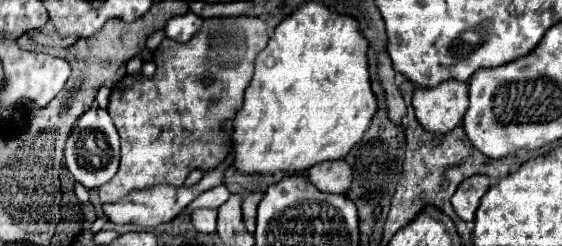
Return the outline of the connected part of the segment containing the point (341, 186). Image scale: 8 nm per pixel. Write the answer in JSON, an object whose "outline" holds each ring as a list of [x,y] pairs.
{"outline":[[[328,161],[318,163],[308,171],[310,181],[320,191],[332,191],[332,193],[346,193],[352,183],[352,171],[346,161]]]}

